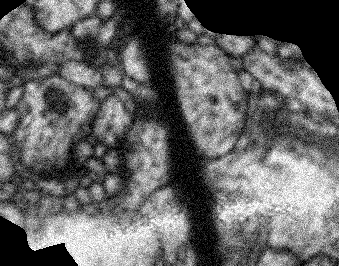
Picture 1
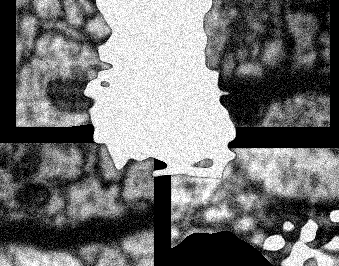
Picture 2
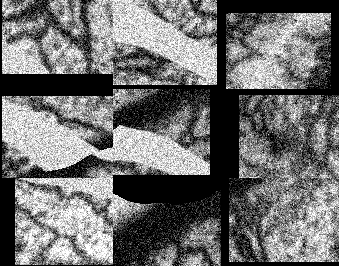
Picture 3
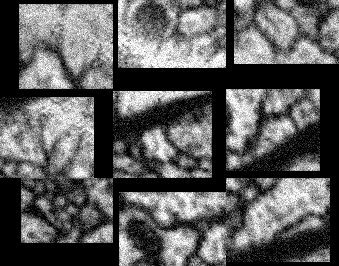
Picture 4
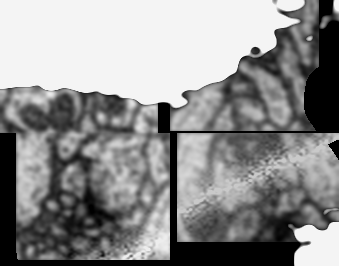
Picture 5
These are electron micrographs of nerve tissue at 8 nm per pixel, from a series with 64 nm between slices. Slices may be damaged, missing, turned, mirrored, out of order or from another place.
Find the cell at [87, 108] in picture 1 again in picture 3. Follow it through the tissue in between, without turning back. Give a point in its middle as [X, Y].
[293, 104]

